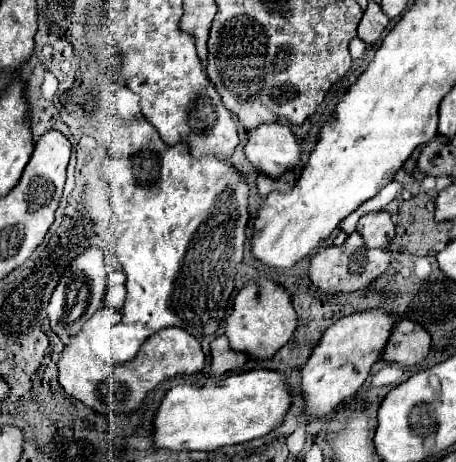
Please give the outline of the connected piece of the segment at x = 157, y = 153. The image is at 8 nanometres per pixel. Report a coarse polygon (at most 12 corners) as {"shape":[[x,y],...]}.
{"shape":[[145,120],[103,172],[127,276],[115,364],[215,334],[249,186]]}

